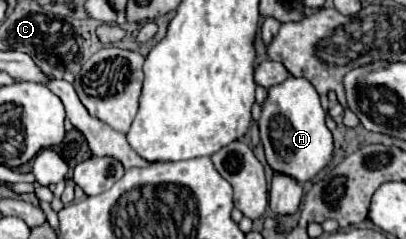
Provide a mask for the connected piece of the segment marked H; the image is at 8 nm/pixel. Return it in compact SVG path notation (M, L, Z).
M289 77L269 89L259 119L259 131L269 167L297 183L311 181L333 159L333 135L325 125L325 111L319 103L319 95L307 79Z

